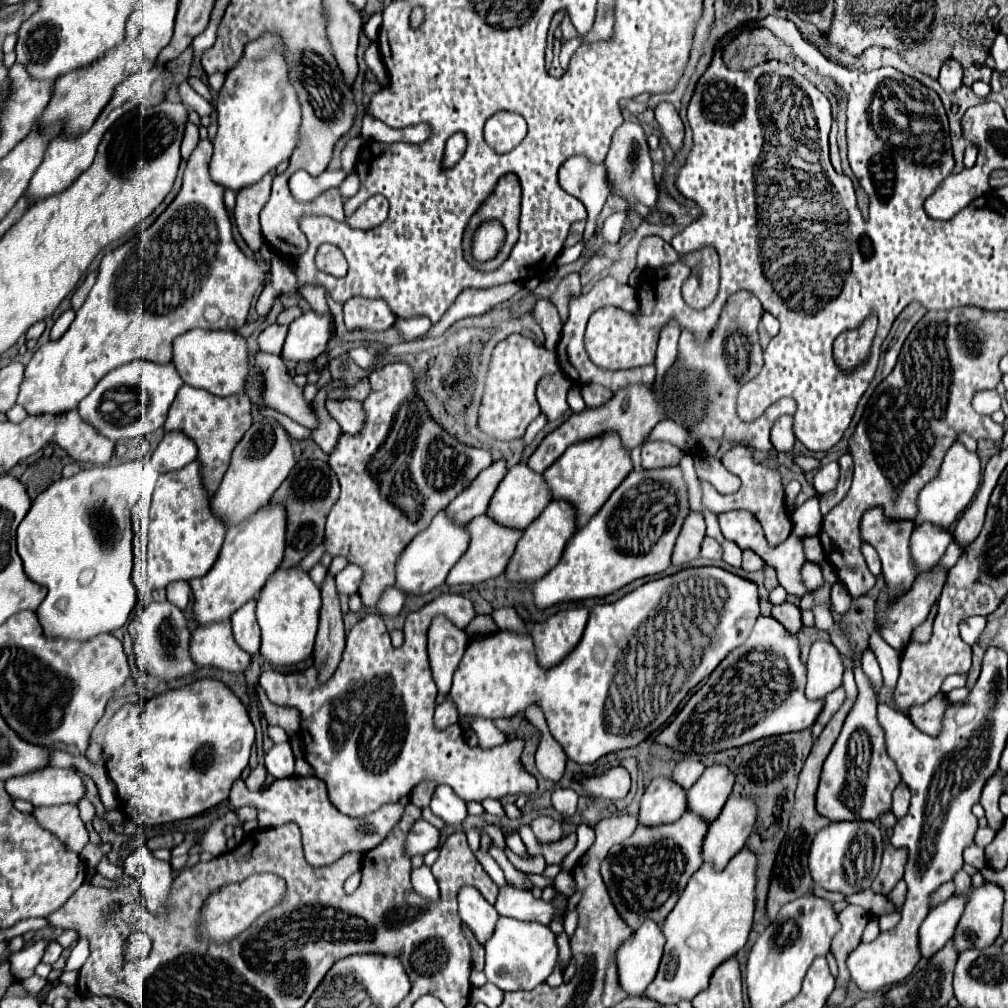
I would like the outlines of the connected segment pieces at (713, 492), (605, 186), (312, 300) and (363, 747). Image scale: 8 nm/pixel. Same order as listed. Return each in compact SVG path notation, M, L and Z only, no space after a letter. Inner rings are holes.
M742 445L732 447L730 451L726 451L724 457L722 457L722 463L728 471L736 473L742 479L742 485L736 493L722 495L710 483L703 481L701 486L704 507L710 509L712 513L724 513L724 511L730 511L730 509L746 509L752 515L756 515L756 519L764 527L764 535L766 535L768 545L776 547L782 541L786 541L790 531L792 531L792 523L790 523L790 517L788 517L786 507L784 507L784 489L782 489L782 483L780 483L780 473L776 469L766 469L760 463L754 463L750 449L742 447Z
M572 157L568 163L560 167L560 185L566 191L572 191L574 197L580 197L580 201L588 209L588 223L586 231L582 235L582 241L590 241L596 230L596 217L604 207L604 201L611 192L604 165L592 165L586 157Z
M306 287L306 289L300 289L300 293L304 295L304 299L310 303L310 307L312 307L316 313L326 315L326 317L332 319L332 333L336 333L332 313L330 313L330 309L328 309L328 305L326 305L326 299L324 299L324 289L322 289L322 287L320 287L320 289L318 289L318 287Z
M440 595L438 599L434 599L432 603L428 603L426 607L422 607L420 611L416 613L410 613L408 615L408 621L404 625L404 645L402 647L392 647L392 641L390 641L390 635L384 627L384 621L380 615L376 613L370 613L370 615L364 615L364 619L360 619L352 631L348 633L346 637L346 649L344 649L344 655L342 655L342 661L336 669L336 673L326 681L326 683L320 683L316 679L316 669L310 667L306 671L296 671L296 673L278 673L278 671L264 671L262 677L260 677L260 687L266 691L268 699L274 703L274 705L286 705L286 707L296 707L300 713L302 713L302 737L304 737L304 747L306 747L306 761L314 767L314 775L320 777L322 781L326 781L328 785L328 795L330 795L330 801L336 805L338 811L350 815L350 817L362 817L362 815L368 815L368 813L374 813L376 809L380 809L384 803L396 803L400 801L400 797L404 795L410 795L410 791L422 783L422 781L434 781L436 785L450 785L454 789L454 793L464 799L464 801L484 801L484 799L502 799L506 795L520 795L520 793L534 793L538 789L538 783L534 779L532 773L528 773L520 761L520 753L522 753L522 747L524 747L524 740L515 738L512 741L506 741L494 749L480 749L480 747L470 747L464 739L464 731L460 725L450 725L448 729L444 731L438 731L434 729L434 723L432 723L432 713L434 713L434 699L436 699L436 685L434 685L434 679L432 679L432 672L430 671L430 665L428 665L428 653L426 653L426 631L432 623L432 619L436 615L446 615L458 628L465 630L470 621L476 615L472 603L462 597L462 595Z

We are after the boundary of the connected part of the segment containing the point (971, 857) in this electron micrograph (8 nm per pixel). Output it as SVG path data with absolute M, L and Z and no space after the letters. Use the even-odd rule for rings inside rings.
M968 847L964 851L964 861L976 869L984 867L984 851L980 847Z

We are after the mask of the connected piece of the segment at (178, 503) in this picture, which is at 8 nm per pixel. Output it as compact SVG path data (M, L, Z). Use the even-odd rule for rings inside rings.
M196 459L180 471L162 473L158 477L158 483L156 483L156 489L152 495L150 525L148 525L148 583L154 589L166 587L168 583L178 581L178 579L190 581L194 577L206 575L220 553L220 547L222 547L222 541L226 535L226 527L222 523L218 523L210 511L208 493L202 483L202 467L198 467L198 463L200 461Z

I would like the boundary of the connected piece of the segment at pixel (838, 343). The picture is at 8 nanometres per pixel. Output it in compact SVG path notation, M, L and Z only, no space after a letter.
M872 311L860 323L860 327L848 329L848 331L844 331L836 337L836 341L834 341L834 359L840 367L852 369L868 357L868 351L870 351L874 333L876 333L876 325L878 325L878 317Z

